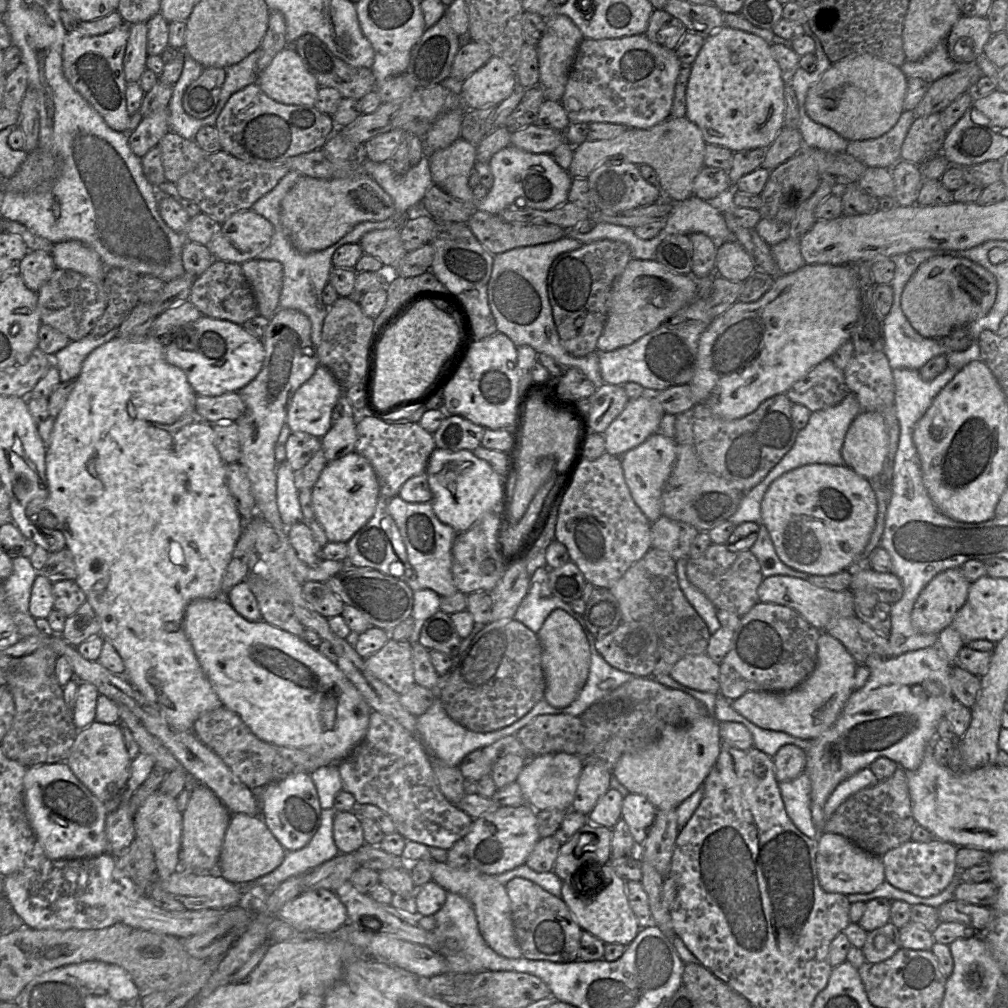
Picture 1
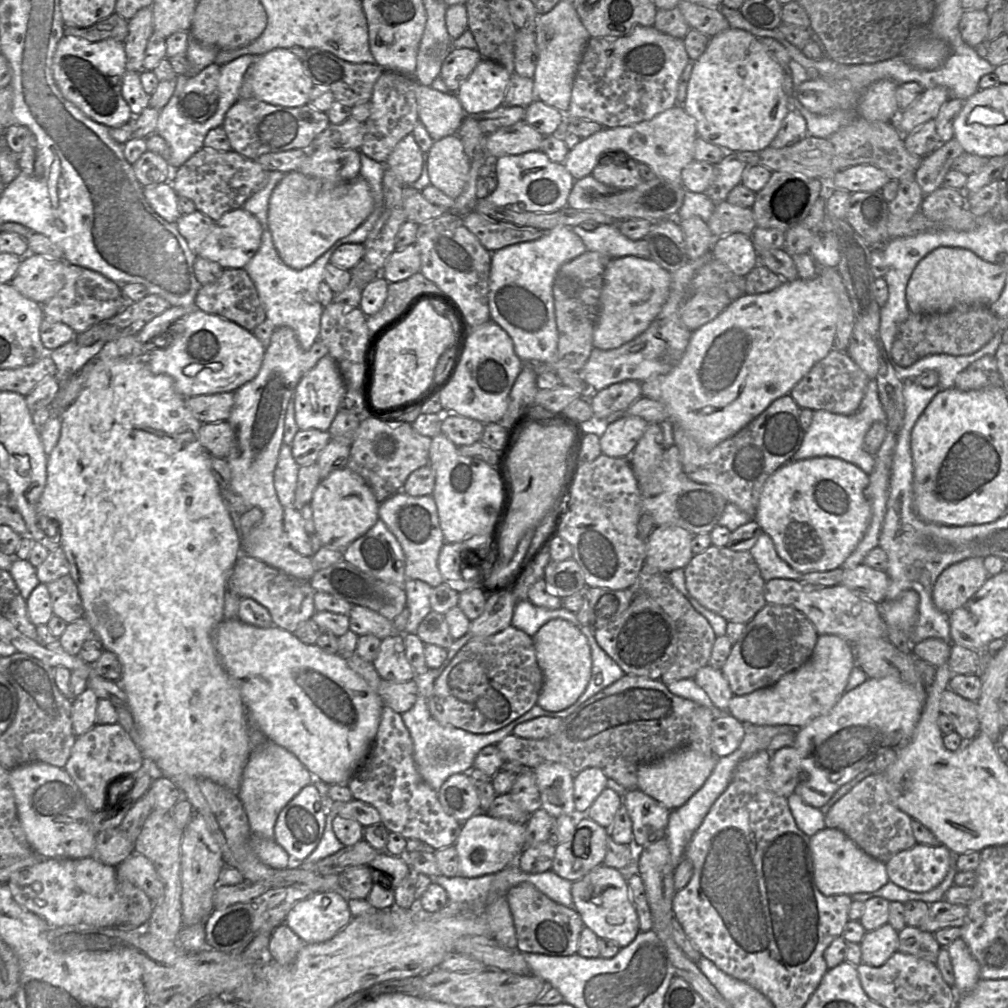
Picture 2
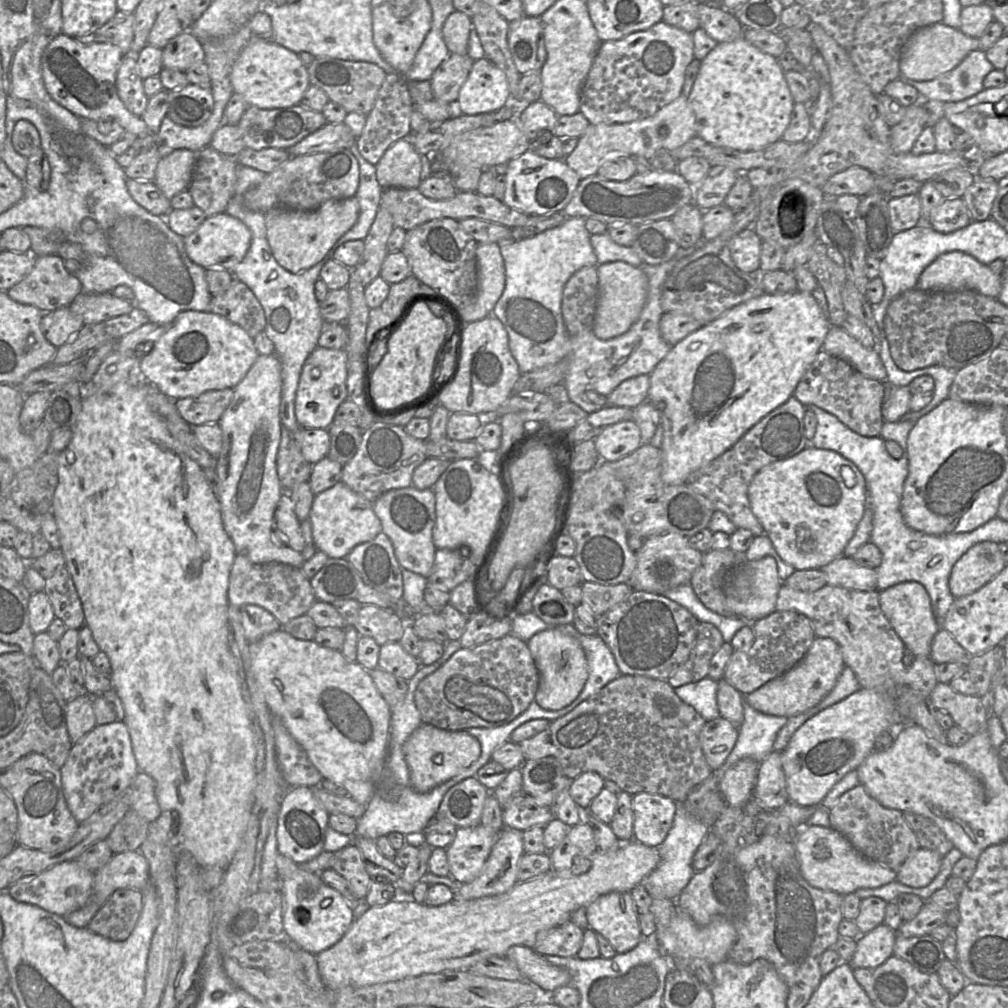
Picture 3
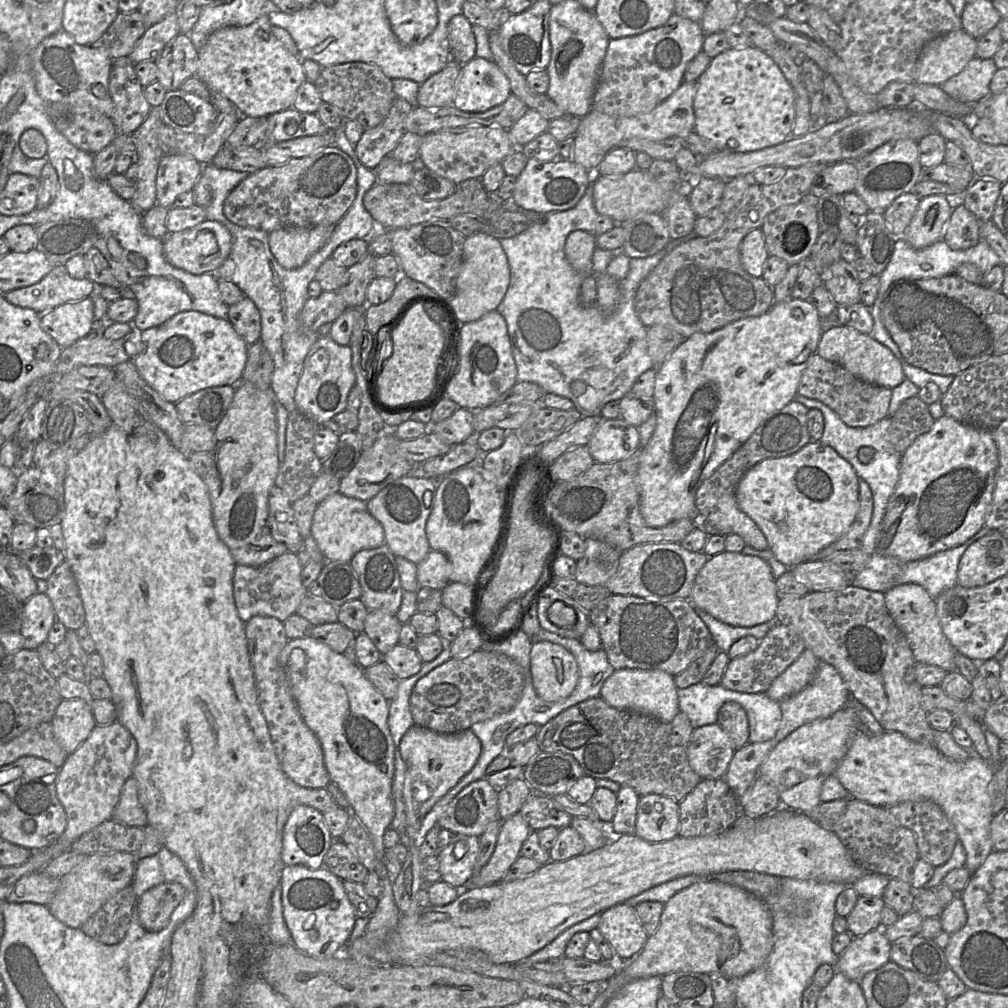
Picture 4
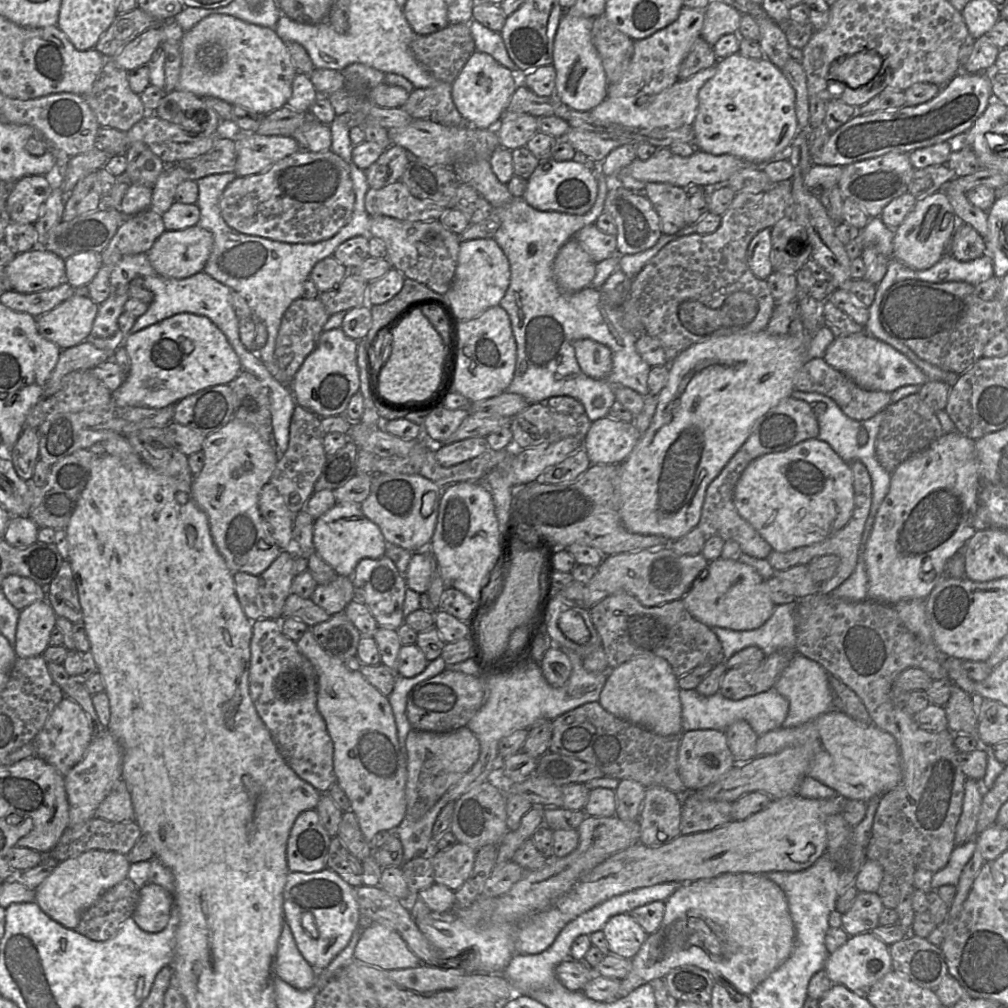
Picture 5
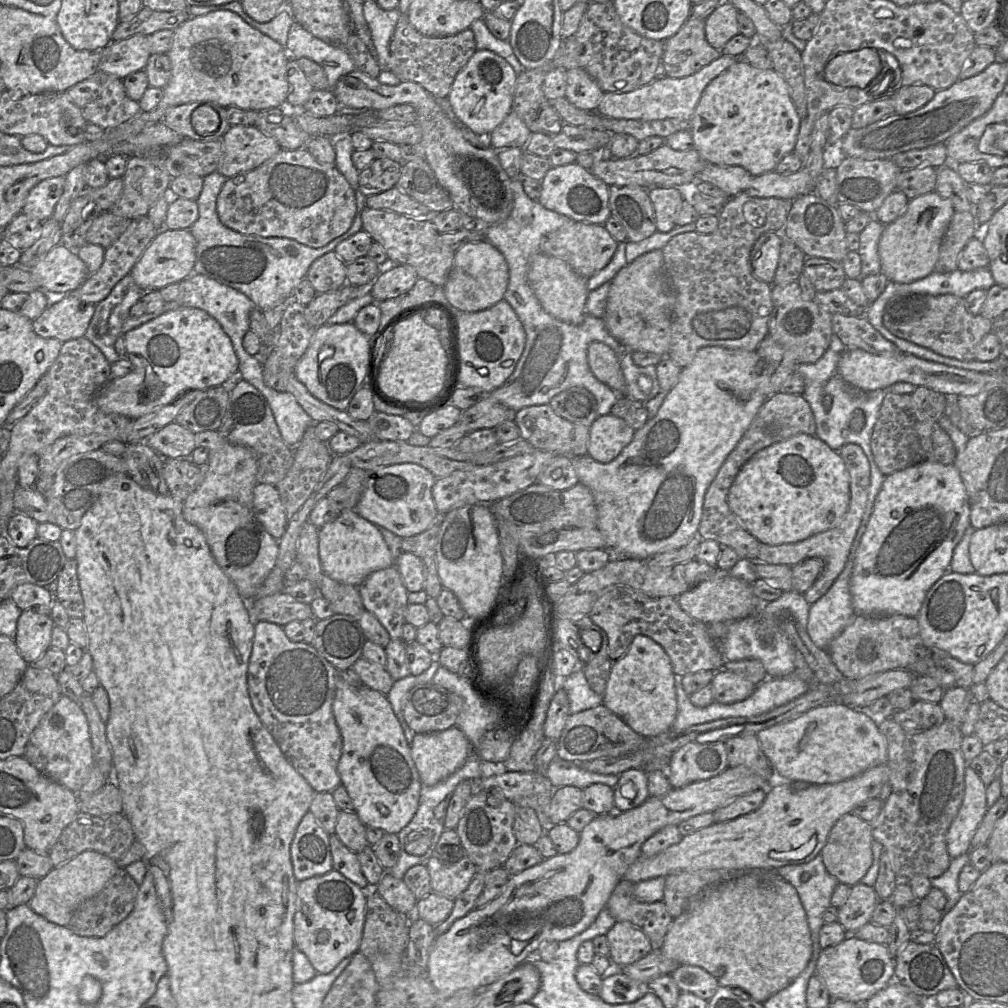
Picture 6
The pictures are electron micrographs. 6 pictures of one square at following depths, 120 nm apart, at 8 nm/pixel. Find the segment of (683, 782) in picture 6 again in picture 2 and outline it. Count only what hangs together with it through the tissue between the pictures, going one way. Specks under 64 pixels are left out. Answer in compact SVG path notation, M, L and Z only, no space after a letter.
M725 713L713 720L711 743L713 754L717 758L725 757L734 752L742 743L745 735L745 724Z

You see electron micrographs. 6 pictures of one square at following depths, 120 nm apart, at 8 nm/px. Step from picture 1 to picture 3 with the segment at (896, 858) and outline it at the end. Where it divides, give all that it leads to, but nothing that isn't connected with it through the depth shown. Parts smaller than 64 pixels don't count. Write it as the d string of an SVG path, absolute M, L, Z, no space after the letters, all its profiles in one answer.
M920 847L911 853L897 870L896 880L914 888L925 887L939 873L942 858L936 851Z

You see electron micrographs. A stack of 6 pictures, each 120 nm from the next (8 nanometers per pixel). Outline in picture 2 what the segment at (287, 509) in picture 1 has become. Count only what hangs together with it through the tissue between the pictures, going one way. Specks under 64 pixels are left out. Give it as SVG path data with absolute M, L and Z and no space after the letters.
M282 444L274 470L274 487L283 507L294 507L298 470L290 445Z

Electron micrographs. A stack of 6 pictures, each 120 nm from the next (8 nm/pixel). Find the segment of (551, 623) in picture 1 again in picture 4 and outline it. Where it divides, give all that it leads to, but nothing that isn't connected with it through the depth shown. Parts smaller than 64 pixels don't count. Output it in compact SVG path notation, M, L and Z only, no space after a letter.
M549 641L532 644L530 670L536 693L548 702L567 698L579 680L579 668L573 654Z

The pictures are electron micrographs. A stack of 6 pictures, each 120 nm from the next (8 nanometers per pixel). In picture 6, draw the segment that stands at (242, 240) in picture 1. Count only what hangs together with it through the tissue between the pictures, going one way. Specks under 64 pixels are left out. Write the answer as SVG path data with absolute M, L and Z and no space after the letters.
M162 228L145 249L130 274L143 291L159 291L161 288L179 283L193 274L195 260L196 241L189 229Z

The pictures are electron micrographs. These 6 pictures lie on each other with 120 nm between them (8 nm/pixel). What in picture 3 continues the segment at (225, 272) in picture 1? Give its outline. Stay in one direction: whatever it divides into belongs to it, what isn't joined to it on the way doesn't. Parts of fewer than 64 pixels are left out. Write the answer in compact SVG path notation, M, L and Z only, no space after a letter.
M236 278L224 294L212 297L210 312L240 326L253 339L266 326L265 313L260 302L249 287Z

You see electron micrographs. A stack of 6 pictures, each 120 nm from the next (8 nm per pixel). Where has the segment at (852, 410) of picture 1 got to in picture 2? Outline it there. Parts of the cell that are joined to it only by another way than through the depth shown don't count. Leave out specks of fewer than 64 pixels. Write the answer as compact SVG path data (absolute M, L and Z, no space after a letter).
M870 380L858 410L852 415L813 411L811 424L808 430L804 432L802 443L791 461L817 457L834 457L854 464L870 475L875 466L876 457L867 453L863 445L864 437L873 424L872 421L869 421L869 414L874 403L874 390L877 390L877 385L875 380Z

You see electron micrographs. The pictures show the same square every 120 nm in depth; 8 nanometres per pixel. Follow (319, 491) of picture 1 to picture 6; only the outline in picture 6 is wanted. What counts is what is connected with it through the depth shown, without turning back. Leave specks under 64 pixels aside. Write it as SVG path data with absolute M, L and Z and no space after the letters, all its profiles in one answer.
M344 509L334 521L319 529L319 558L325 575L357 587L371 573L395 564L378 526L360 516L355 509Z

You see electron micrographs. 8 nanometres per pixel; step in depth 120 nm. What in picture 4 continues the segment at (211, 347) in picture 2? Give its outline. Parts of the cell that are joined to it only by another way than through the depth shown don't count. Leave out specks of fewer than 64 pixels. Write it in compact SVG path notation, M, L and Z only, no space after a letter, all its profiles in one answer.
M184 311L158 327L142 331L141 341L142 353L139 353L132 362L141 377L171 403L175 404L206 388L236 385L243 380L242 374L248 358L249 345L237 334L228 319L219 319L197 311Z

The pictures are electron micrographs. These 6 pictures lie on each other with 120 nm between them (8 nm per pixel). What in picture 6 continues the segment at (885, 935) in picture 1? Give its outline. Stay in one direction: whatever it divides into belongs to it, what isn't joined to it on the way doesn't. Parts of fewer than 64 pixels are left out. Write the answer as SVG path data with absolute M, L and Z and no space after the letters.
M848 935L840 943L821 949L816 961L816 975L824 982L832 999L862 1004L895 980L894 959L888 947Z

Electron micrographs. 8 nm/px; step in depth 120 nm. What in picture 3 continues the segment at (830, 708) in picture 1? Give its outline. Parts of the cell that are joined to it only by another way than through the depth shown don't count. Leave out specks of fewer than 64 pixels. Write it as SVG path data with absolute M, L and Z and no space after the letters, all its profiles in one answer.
M816 637L809 650L794 667L744 696L754 710L773 716L789 718L816 706L835 686L845 663L836 641Z

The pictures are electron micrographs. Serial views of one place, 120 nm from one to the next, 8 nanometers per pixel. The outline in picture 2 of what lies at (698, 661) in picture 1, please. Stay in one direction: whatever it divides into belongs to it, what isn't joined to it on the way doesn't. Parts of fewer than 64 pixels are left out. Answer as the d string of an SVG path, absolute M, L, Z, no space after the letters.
M708 664L698 670L693 680L707 693L718 709L727 712L729 701L734 695L721 670Z

